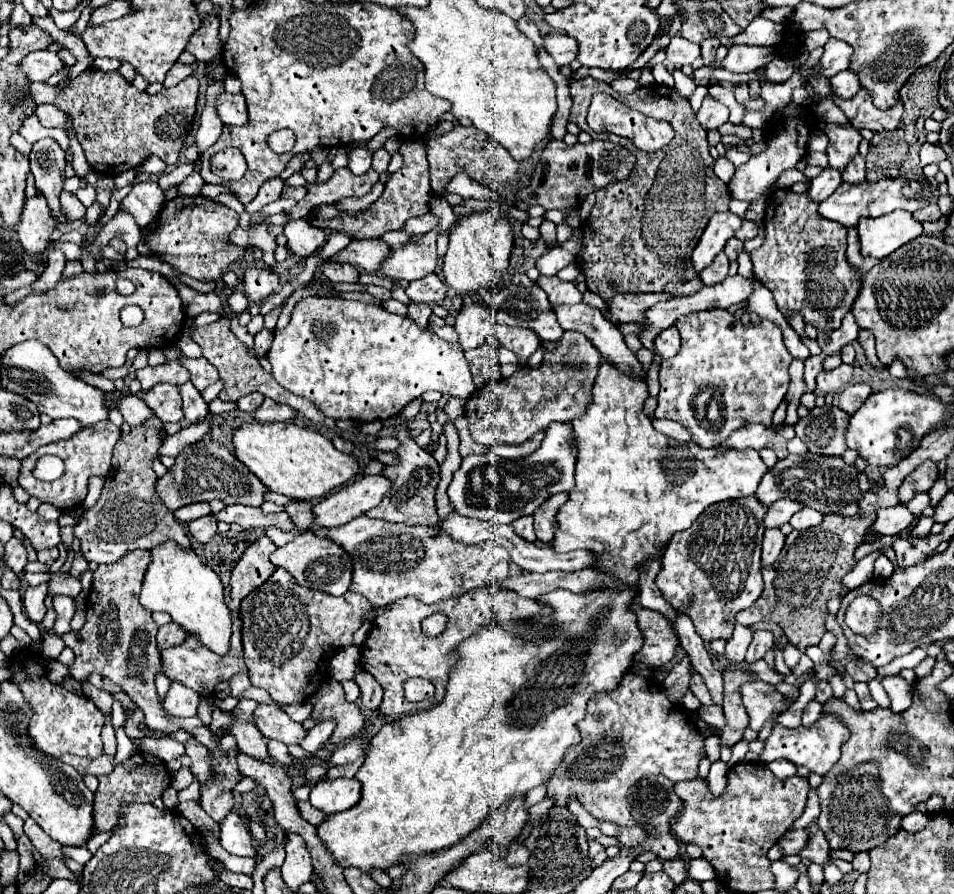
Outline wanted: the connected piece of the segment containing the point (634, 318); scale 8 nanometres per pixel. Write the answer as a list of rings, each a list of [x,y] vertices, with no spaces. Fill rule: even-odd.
[[[638,293],[638,294],[616,294],[610,309],[610,321],[616,323],[646,323],[646,311],[662,301],[670,301],[674,295],[670,293]]]

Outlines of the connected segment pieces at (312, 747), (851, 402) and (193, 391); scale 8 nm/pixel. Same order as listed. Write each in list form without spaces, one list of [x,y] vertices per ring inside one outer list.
[[[322,721],[316,727],[312,727],[306,735],[306,739],[300,743],[308,753],[314,753],[322,743],[326,743],[334,733],[334,721]]]
[[[848,385],[846,389],[842,389],[842,391],[838,391],[838,393],[834,393],[834,405],[836,407],[840,407],[840,409],[844,409],[846,413],[856,413],[860,407],[862,407],[862,403],[866,401],[866,397],[872,393],[872,389],[868,387],[868,385]]]
[[[188,381],[180,387],[180,393],[182,393],[182,405],[184,405],[184,419],[188,423],[198,423],[198,421],[204,421],[208,415],[210,415],[210,409],[208,409],[208,403],[204,401],[202,393]]]

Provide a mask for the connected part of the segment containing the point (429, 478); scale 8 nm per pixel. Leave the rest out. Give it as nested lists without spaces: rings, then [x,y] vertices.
[[[400,429],[398,431],[398,441],[400,447],[396,449],[400,463],[394,467],[386,467],[382,475],[394,481],[390,493],[380,501],[380,505],[372,507],[366,511],[368,517],[376,519],[386,519],[390,523],[406,523],[406,525],[438,525],[438,515],[436,515],[436,505],[434,505],[434,493],[440,481],[440,467],[434,461],[434,457],[424,451],[412,437],[410,429]]]

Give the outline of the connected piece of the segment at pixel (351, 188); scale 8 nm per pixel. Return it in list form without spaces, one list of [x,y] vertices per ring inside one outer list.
[[[342,167],[324,183],[306,183],[306,189],[308,189],[306,197],[285,212],[292,217],[291,220],[306,218],[314,207],[320,207],[324,203],[334,203],[342,197],[362,197],[370,193],[376,181],[378,181],[378,173],[374,169],[370,169],[362,177],[356,177],[356,175],[350,175],[348,167]]]

